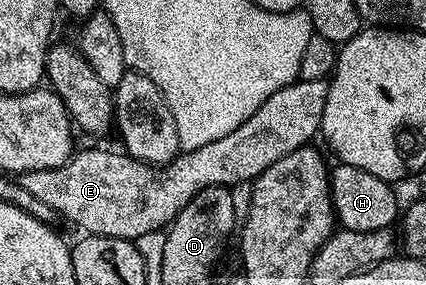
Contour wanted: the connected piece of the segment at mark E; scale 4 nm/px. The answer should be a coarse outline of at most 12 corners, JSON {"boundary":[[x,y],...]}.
{"boundary":[[326,79],[171,163],[79,150],[17,181],[79,232],[161,232],[319,134]]}

